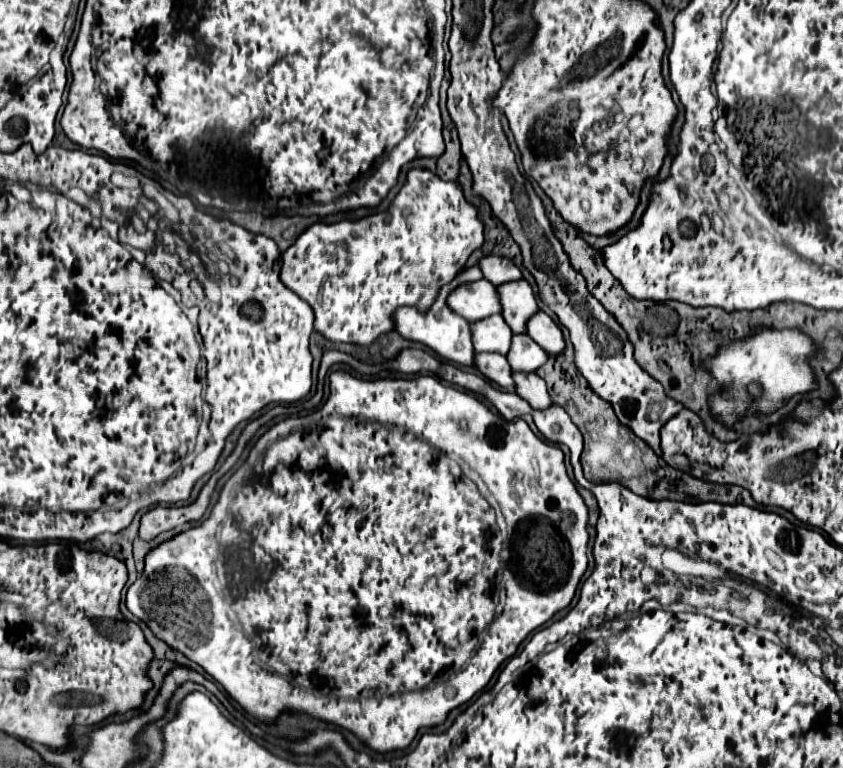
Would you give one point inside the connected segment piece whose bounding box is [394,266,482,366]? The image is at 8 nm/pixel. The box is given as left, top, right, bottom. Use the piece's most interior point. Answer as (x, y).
(447, 334)

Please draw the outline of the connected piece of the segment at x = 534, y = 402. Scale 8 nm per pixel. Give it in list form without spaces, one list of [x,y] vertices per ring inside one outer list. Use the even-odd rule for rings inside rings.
[[[514,372],[514,392],[538,410],[544,410],[552,404],[546,390],[546,382],[534,372]]]

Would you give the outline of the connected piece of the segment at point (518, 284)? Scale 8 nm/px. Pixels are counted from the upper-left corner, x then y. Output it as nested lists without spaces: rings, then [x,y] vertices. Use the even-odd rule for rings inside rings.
[[[512,280],[500,284],[498,294],[502,300],[502,318],[514,334],[524,334],[528,318],[538,312],[530,284],[526,280]]]

